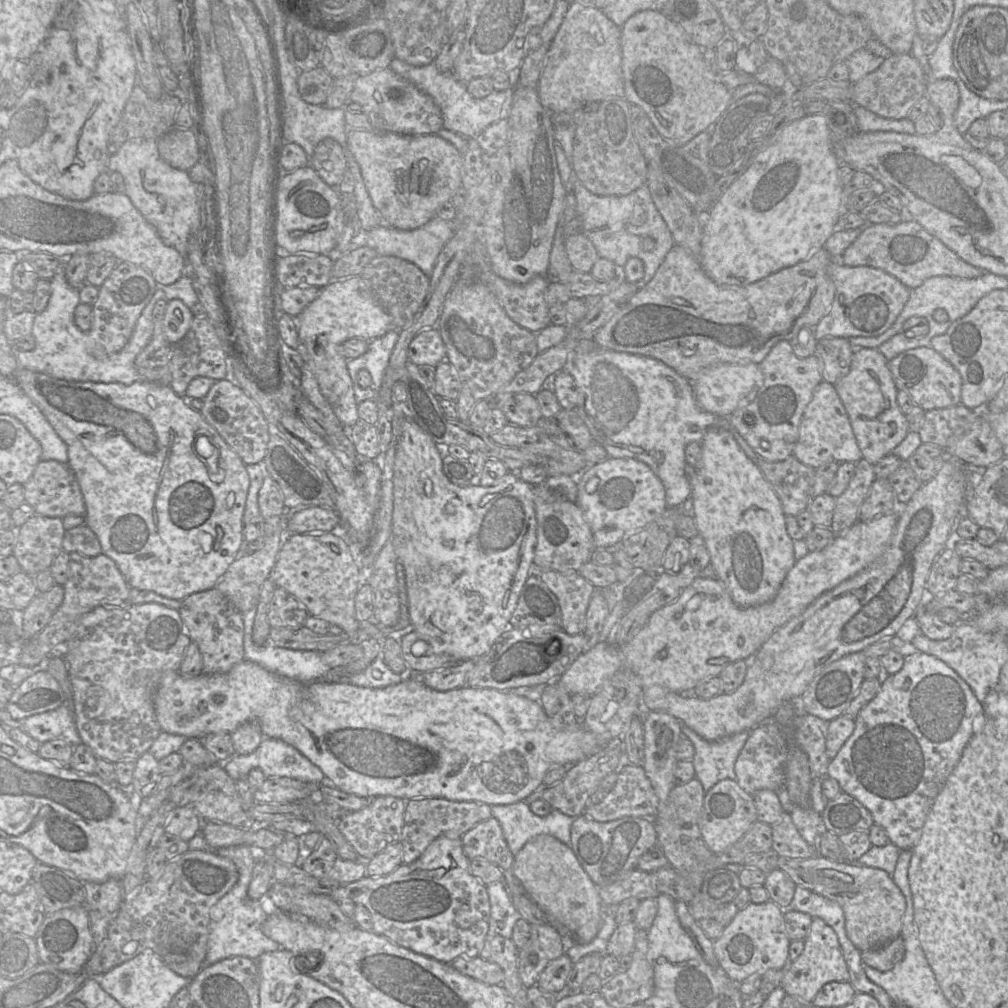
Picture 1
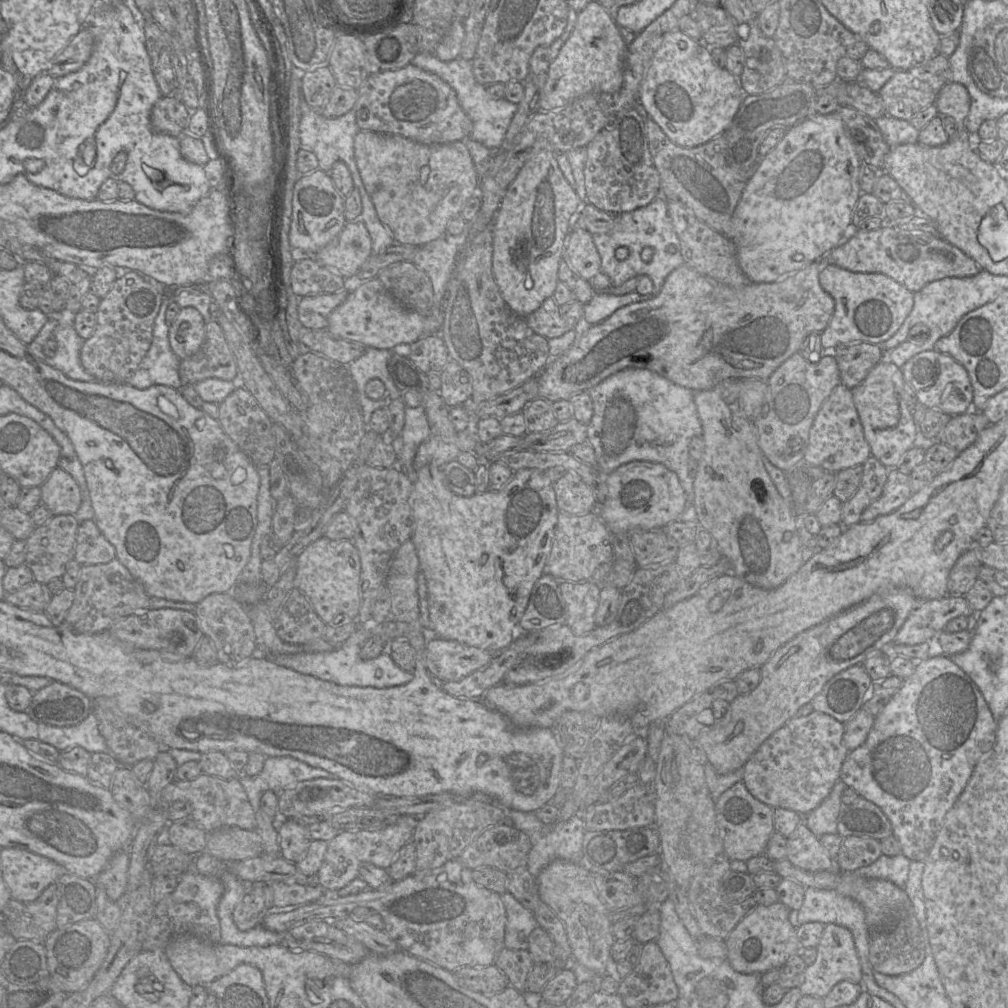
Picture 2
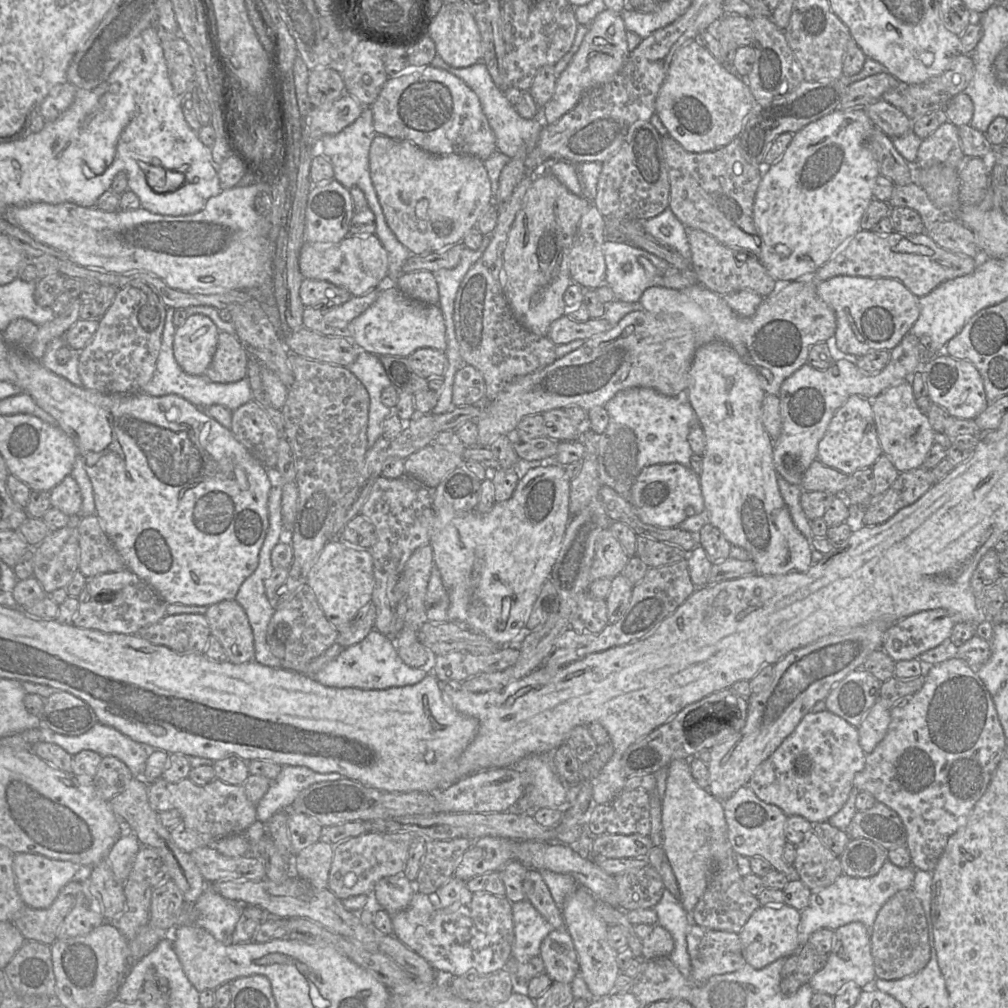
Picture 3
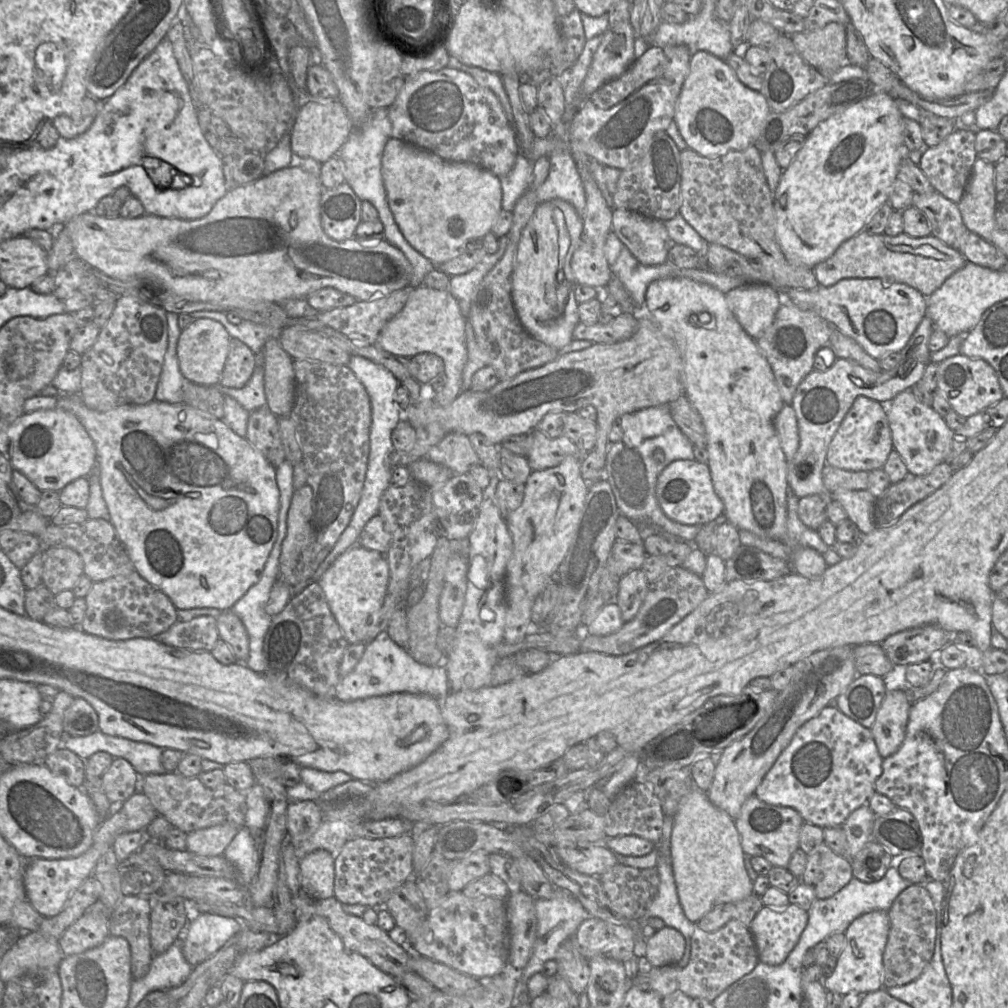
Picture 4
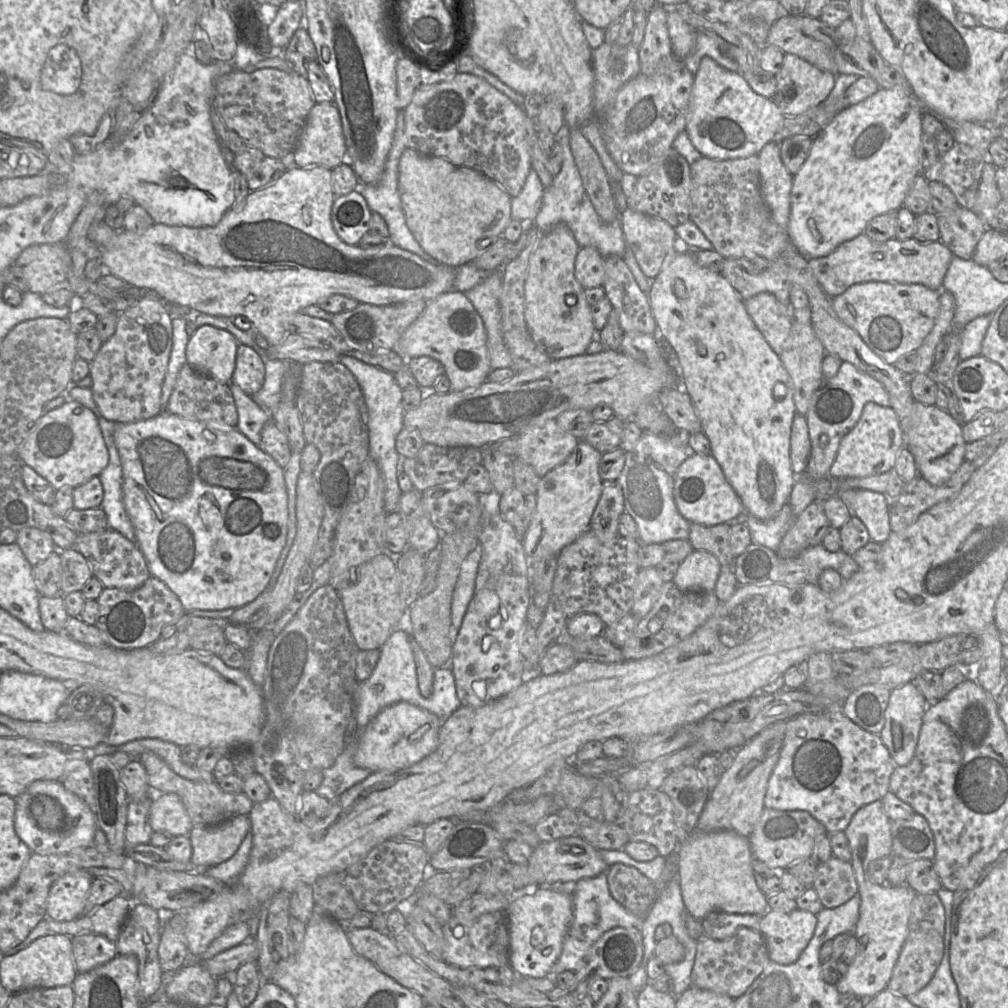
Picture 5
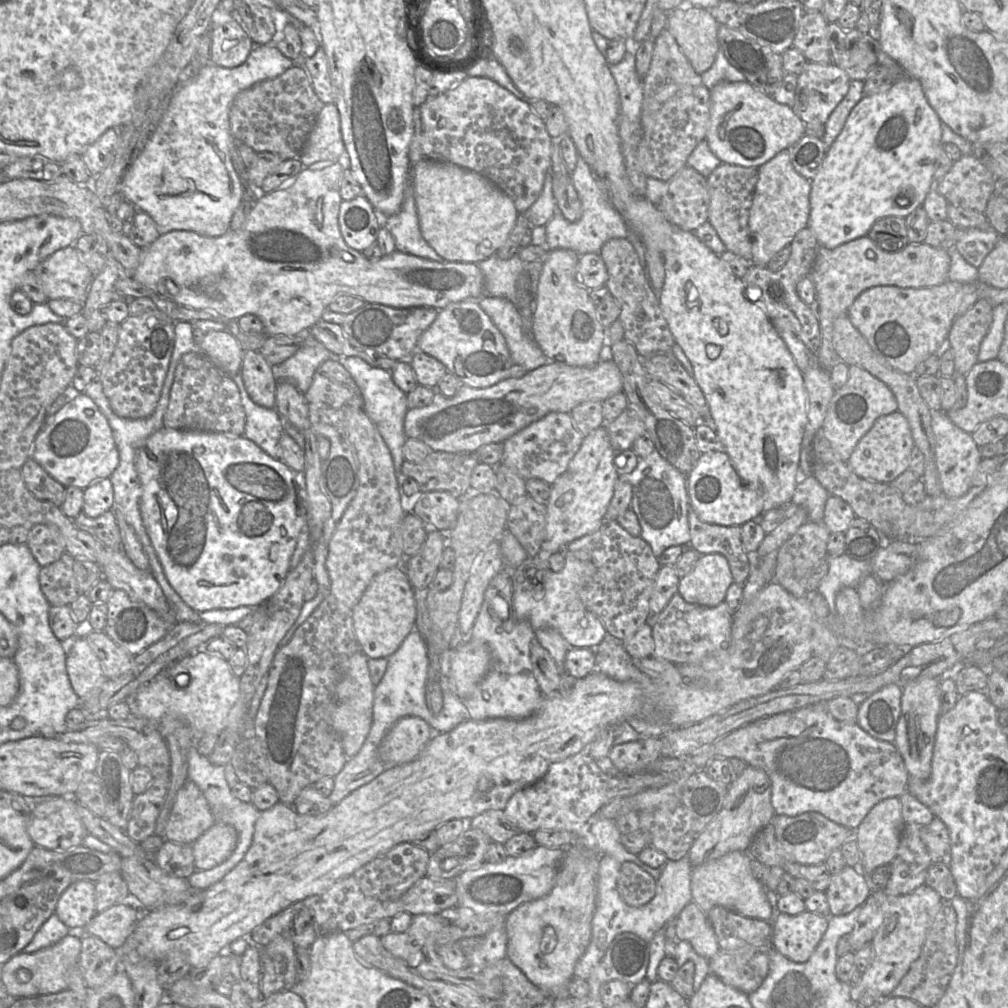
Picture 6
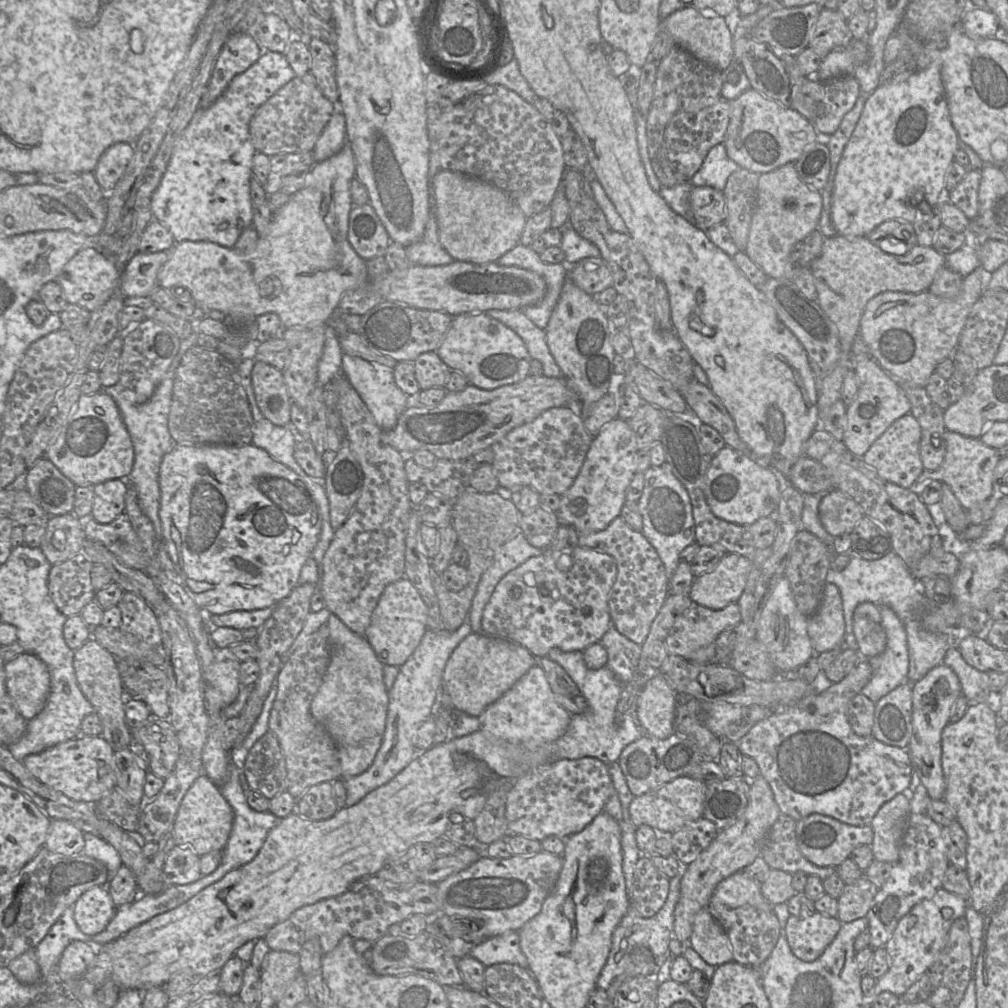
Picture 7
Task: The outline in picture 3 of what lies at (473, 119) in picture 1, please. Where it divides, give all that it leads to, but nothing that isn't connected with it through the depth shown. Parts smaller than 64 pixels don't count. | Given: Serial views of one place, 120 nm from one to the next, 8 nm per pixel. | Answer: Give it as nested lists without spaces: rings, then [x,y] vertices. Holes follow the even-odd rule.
[[[436,55],[430,65],[447,70],[467,84],[480,100],[483,112],[495,135],[497,150],[507,154],[511,159],[525,160],[528,153],[537,145],[540,132],[546,123],[543,120],[522,117],[495,84],[484,62],[466,67],[453,67]]]

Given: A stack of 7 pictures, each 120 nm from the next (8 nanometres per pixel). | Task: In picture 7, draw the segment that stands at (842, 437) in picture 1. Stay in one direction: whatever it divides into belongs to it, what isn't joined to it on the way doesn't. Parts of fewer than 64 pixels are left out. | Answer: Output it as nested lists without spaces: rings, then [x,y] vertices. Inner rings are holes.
[[[911,414],[903,415],[873,442],[862,459],[883,480],[903,488],[914,489],[917,478],[924,471],[919,453],[921,436],[921,427],[916,418]]]

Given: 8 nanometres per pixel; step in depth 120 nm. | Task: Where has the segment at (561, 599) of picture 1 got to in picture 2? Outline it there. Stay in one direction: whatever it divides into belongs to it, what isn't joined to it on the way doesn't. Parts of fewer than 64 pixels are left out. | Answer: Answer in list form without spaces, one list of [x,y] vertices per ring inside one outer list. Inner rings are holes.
[[[562,580],[559,587],[566,603],[566,625],[577,636],[593,630],[601,586],[592,580],[577,583]]]

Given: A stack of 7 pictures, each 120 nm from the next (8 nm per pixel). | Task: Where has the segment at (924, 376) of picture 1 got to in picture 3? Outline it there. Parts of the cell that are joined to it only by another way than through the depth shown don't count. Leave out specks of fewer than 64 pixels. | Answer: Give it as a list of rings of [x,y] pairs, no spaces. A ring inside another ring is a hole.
[[[941,352],[924,361],[917,371],[922,371],[925,375],[928,397],[932,403],[943,407],[950,417],[975,419],[989,405],[983,378],[974,364],[968,360],[956,359]]]

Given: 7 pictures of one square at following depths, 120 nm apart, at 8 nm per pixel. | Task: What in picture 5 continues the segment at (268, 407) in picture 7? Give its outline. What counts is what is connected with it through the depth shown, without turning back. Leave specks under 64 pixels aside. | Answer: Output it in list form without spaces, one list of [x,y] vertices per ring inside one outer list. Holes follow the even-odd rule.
[[[239,344],[231,383],[253,396],[262,388],[264,377],[264,360],[251,347]]]

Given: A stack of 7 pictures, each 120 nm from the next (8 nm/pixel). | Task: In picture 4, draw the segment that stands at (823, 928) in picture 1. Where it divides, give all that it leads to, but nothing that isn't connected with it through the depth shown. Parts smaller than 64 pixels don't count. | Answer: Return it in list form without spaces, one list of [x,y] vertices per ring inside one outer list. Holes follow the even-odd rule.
[[[873,911],[855,919],[844,932],[846,946],[837,959],[833,973],[822,981],[825,989],[842,996],[849,993],[863,996],[883,988],[883,953],[889,929],[887,911]]]

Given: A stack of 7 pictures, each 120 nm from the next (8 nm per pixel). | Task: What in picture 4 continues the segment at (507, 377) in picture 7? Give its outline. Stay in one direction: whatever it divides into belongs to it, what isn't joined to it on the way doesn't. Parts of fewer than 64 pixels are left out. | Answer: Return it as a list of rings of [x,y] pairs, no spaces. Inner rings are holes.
[[[418,286],[410,292],[403,309],[383,327],[376,345],[394,355],[407,358],[423,352],[441,357],[446,383],[443,389],[435,394],[434,400],[441,406],[447,406],[462,391],[462,373],[468,358],[467,323],[467,317],[462,314],[459,303],[449,291]]]

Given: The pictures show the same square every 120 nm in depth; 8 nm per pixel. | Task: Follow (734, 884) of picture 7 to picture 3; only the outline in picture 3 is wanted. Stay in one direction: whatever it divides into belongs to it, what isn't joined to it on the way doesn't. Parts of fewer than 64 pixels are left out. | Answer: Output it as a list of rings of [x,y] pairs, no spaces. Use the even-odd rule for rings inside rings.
[[[673,760],[667,769],[666,789],[661,802],[664,848],[679,884],[680,903],[691,915],[709,884],[713,841],[724,841],[728,837],[728,827],[723,801],[695,782],[689,760]]]

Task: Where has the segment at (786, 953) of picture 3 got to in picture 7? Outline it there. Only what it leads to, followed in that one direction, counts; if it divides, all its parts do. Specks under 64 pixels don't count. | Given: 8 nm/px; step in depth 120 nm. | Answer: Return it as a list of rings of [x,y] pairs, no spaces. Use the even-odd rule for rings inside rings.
[[[815,911],[806,917],[790,915],[785,926],[786,939],[792,953],[802,961],[819,958],[840,930],[841,922]]]

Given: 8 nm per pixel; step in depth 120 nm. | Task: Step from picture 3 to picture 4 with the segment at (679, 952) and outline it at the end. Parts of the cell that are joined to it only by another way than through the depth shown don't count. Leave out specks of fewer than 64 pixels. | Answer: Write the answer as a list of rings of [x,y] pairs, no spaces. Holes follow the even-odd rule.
[[[664,815],[663,837],[661,837],[656,845],[656,849],[659,852],[656,865],[660,878],[658,894],[646,912],[646,917],[637,921],[639,921],[641,928],[643,928],[643,926],[647,925],[646,918],[659,917],[665,922],[666,926],[681,932],[686,946],[684,955],[677,965],[684,968],[690,960],[691,938],[696,923],[691,922],[686,917],[678,896],[670,851],[673,822],[674,819]]]

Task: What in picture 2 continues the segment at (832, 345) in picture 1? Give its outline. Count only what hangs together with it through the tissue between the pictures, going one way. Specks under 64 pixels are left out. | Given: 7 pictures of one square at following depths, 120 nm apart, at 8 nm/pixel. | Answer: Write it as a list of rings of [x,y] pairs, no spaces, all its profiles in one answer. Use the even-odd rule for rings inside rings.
[[[857,342],[836,347],[835,359],[841,384],[852,389],[866,378],[876,364],[886,358],[880,346]]]

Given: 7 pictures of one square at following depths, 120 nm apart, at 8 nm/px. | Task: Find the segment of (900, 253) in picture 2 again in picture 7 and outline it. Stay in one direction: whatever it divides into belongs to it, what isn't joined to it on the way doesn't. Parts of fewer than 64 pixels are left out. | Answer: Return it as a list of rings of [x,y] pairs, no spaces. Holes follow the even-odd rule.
[[[831,236],[826,237],[820,255],[812,262],[810,268],[815,279],[817,303],[836,325],[841,344],[841,356],[833,370],[822,380],[817,380],[818,408],[825,409],[841,400],[841,388],[848,369],[852,369],[851,347],[859,336],[862,314],[867,302],[879,293],[885,291],[919,293],[926,291],[932,284],[941,268],[945,267],[945,255],[936,251],[932,246],[916,245],[905,255],[891,255],[872,243],[867,236]]]

